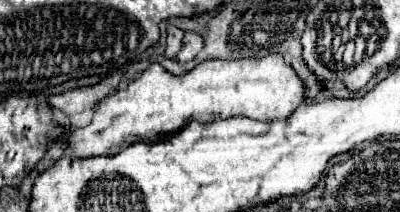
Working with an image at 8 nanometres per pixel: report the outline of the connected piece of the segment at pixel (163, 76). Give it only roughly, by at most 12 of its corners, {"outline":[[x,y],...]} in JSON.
{"outline":[[278,54],[154,62],[62,136],[72,158],[194,120],[286,120],[304,82]]}

